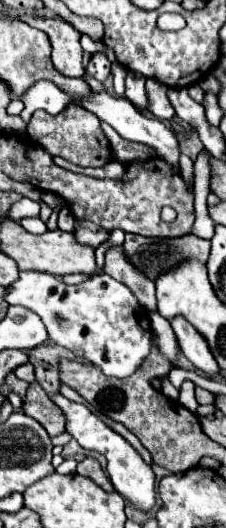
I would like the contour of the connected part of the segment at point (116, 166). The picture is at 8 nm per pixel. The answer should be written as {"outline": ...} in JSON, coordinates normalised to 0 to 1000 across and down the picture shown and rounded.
{"outline":[[[243,297],[235,305],[243,305],[243,313],[305,320],[323,328],[376,328],[376,331],[412,331],[412,335],[438,339],[535,339],[535,331],[553,324],[553,313],[535,313],[527,305],[491,305],[491,309],[473,309],[456,316],[420,316],[420,320],[412,316],[341,316],[341,313],[270,301],[270,297]]]}

